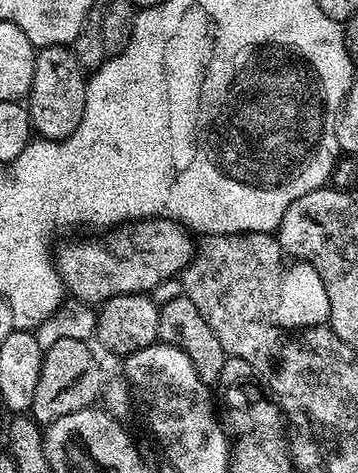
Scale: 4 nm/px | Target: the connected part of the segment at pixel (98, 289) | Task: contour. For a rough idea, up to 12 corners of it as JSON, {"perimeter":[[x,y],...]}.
{"perimeter":[[123,224],[56,260],[69,295],[101,306],[181,277],[191,229]]}

